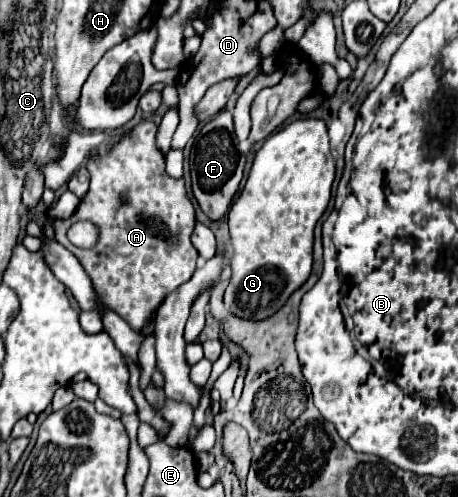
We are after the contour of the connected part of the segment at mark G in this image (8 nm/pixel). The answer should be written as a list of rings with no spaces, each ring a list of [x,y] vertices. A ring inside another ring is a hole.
[[[304,118],[304,120],[294,120],[290,122],[288,126],[284,126],[282,130],[274,132],[270,138],[266,138],[264,146],[256,152],[256,158],[254,158],[254,164],[252,164],[252,170],[250,170],[250,176],[240,192],[240,196],[234,200],[230,212],[228,212],[228,224],[230,224],[230,236],[232,236],[232,248],[234,248],[234,254],[232,254],[232,278],[230,278],[230,284],[226,288],[226,294],[224,294],[224,304],[226,308],[240,316],[240,318],[248,318],[248,320],[264,320],[268,316],[272,316],[276,310],[280,310],[284,306],[284,302],[288,300],[288,296],[302,284],[306,282],[306,278],[310,276],[310,270],[312,270],[312,240],[314,240],[314,226],[318,222],[318,218],[324,214],[328,202],[330,202],[330,188],[332,188],[332,182],[334,182],[334,158],[332,158],[332,152],[330,152],[330,142],[328,142],[328,128],[324,124],[324,120],[318,120],[318,118]]]

